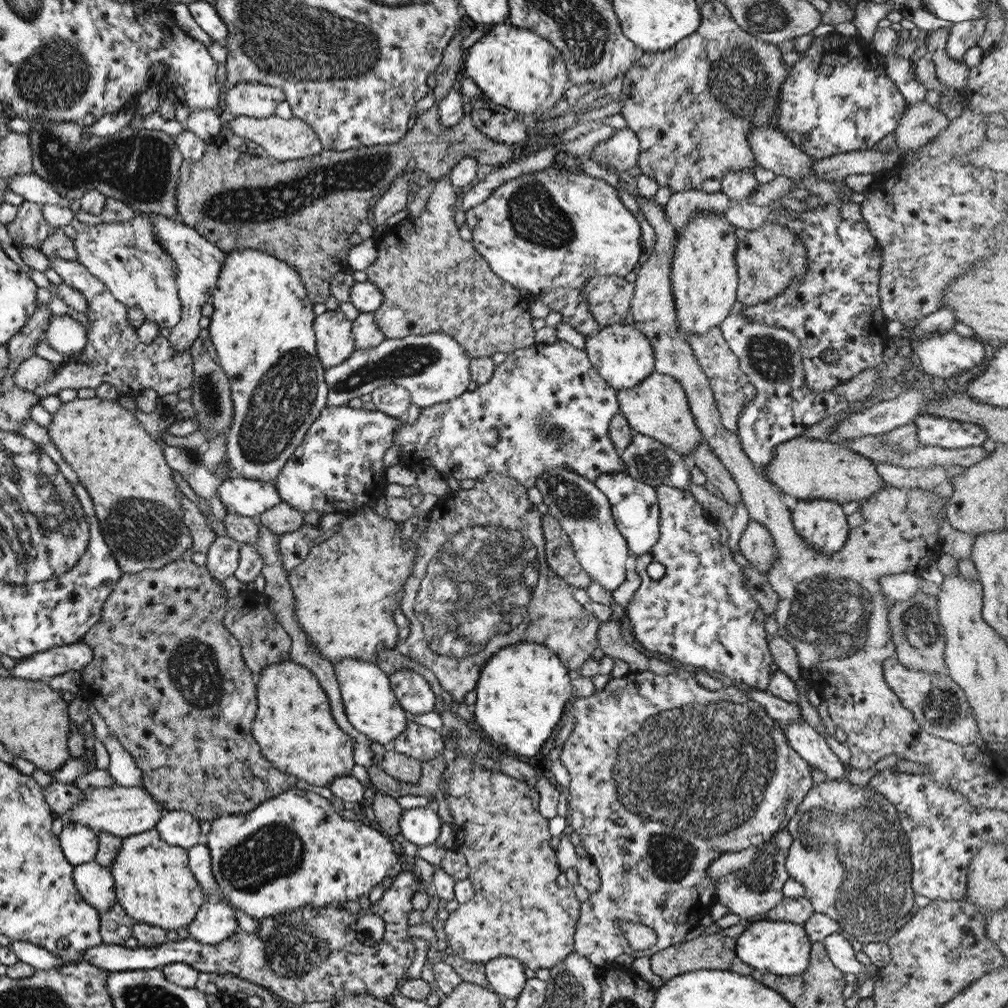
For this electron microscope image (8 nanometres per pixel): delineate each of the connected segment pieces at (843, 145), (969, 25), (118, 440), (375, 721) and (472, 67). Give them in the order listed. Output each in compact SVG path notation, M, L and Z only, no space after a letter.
M836 31L815 36L801 58L789 68L787 78L779 84L776 128L813 160L871 149L883 136L895 130L907 107L887 76L885 61L884 55L874 52L867 41L857 36L843 36Z
M987 18L979 20L965 20L955 24L954 28L949 29L949 36L944 46L944 51L949 58L961 62L961 57L967 48L976 46Z
M75 397L60 404L51 414L51 421L46 429L61 458L71 466L79 482L89 492L95 516L99 520L101 536L122 573L161 568L181 558L181 554L191 548L192 536L182 521L179 506L179 497L184 495L171 479L170 468L161 454L161 446L147 436L133 414L114 400Z
M343 659L332 667L349 724L373 743L391 746L395 736L406 730L408 721L407 713L394 698L387 675L375 663L363 660Z
M509 22L489 26L475 43L464 50L461 69L489 101L514 110L519 116L540 114L558 100L565 100L564 90L570 86L565 64L559 57L557 48L534 32L517 28Z

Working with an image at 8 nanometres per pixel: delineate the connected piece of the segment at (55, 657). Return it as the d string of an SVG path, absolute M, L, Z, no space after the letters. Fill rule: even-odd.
M79 640L17 659L15 666L9 670L9 675L17 679L46 682L52 676L71 670L78 673L89 662L91 648Z

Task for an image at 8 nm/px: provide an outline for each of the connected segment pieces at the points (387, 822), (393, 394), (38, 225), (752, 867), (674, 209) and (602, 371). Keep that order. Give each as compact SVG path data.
M376 791L371 800L373 815L375 815L375 821L379 825L382 834L390 839L399 835L398 821L402 812L401 806L394 798L381 791Z
M395 384L385 385L369 393L370 401L374 404L375 410L387 414L387 416L400 417L406 414L411 404L409 392L405 388Z
M26 201L16 208L15 219L6 225L6 229L17 250L22 246L40 249L41 244L54 230L42 218L40 206Z
M769 840L759 846L749 846L739 852L725 853L711 860L707 866L707 875L715 883L715 902L726 906L729 913L744 919L759 916L777 906L783 898L781 887L788 878L785 855L787 850L779 850L772 840Z
M691 188L685 191L671 192L664 210L668 224L672 225L676 237L694 214L698 214L698 212L723 214L729 206L730 201L721 190L715 194L707 194L703 190Z
M613 324L584 340L584 352L589 364L615 391L619 388L633 388L654 370L653 350L642 335L633 324Z

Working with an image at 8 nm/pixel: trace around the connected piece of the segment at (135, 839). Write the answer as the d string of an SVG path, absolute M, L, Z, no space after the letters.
M154 829L123 838L119 852L111 862L109 872L113 877L117 904L127 916L137 923L162 928L169 936L173 936L174 931L179 928L186 928L187 924L193 920L199 906L206 902L203 889L199 887L199 883L195 881L188 868L187 851L181 847L165 844Z

